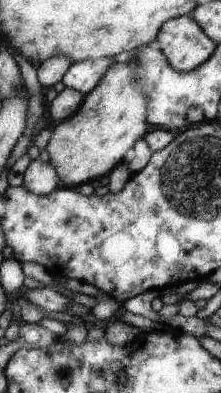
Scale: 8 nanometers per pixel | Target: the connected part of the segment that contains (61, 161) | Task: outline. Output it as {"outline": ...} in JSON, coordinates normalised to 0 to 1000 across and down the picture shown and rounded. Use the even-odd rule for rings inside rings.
{"outline":[[[534,150],[457,209],[385,244],[362,277],[231,333],[204,379],[267,445],[271,473],[330,478],[502,435],[561,405],[561,389],[670,338],[665,242],[611,201],[611,165]]]}

